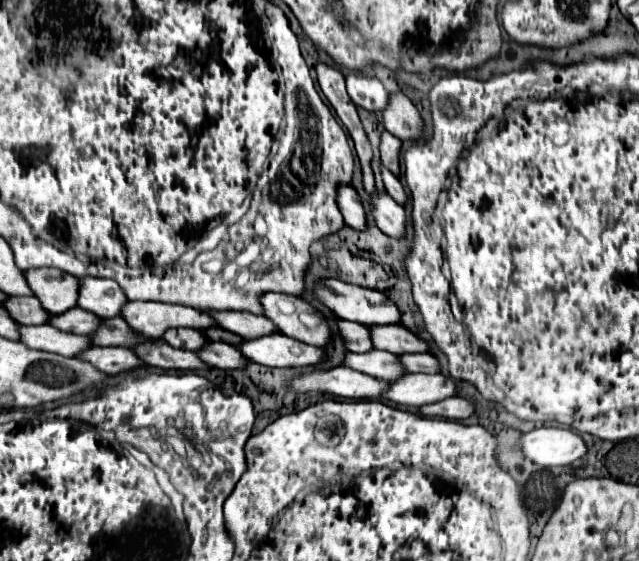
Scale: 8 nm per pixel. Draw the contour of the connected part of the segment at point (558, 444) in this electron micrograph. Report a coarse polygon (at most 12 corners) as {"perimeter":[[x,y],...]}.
{"perimeter":[[540,427],[522,435],[530,461],[570,465],[588,451],[576,431]]}

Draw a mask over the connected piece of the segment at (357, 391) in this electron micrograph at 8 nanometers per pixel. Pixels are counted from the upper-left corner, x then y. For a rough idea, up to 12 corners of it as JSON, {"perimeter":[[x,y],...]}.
{"perimeter":[[350,367],[314,371],[290,381],[294,391],[380,399],[388,381]]}

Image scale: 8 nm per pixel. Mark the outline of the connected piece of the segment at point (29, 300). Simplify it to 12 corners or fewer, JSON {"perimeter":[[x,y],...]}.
{"perimeter":[[12,297],[4,303],[22,325],[44,325],[52,319],[36,297]]}

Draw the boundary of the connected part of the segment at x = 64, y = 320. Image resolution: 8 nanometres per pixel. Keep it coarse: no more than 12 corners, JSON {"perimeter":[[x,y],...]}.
{"perimeter":[[82,307],[54,315],[50,325],[92,335],[102,319]]}

